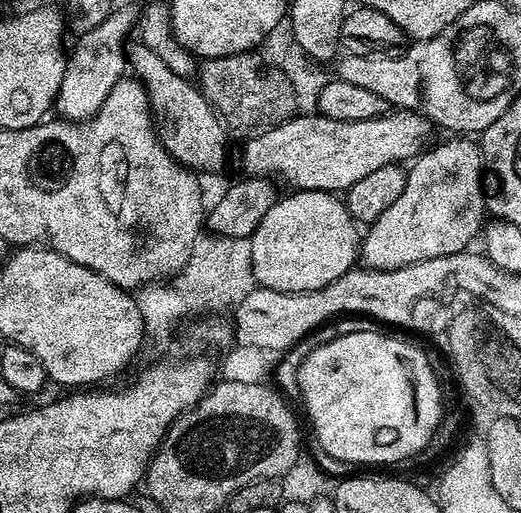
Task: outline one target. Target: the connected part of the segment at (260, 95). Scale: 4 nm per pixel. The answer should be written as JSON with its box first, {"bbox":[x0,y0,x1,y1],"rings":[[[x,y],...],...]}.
{"bbox":[200,52,298,136],"rings":[[[257,52],[206,58],[200,63],[200,76],[201,94],[230,131],[238,130],[244,136],[262,134],[296,117],[298,113],[292,82],[281,69],[263,60]]]}

